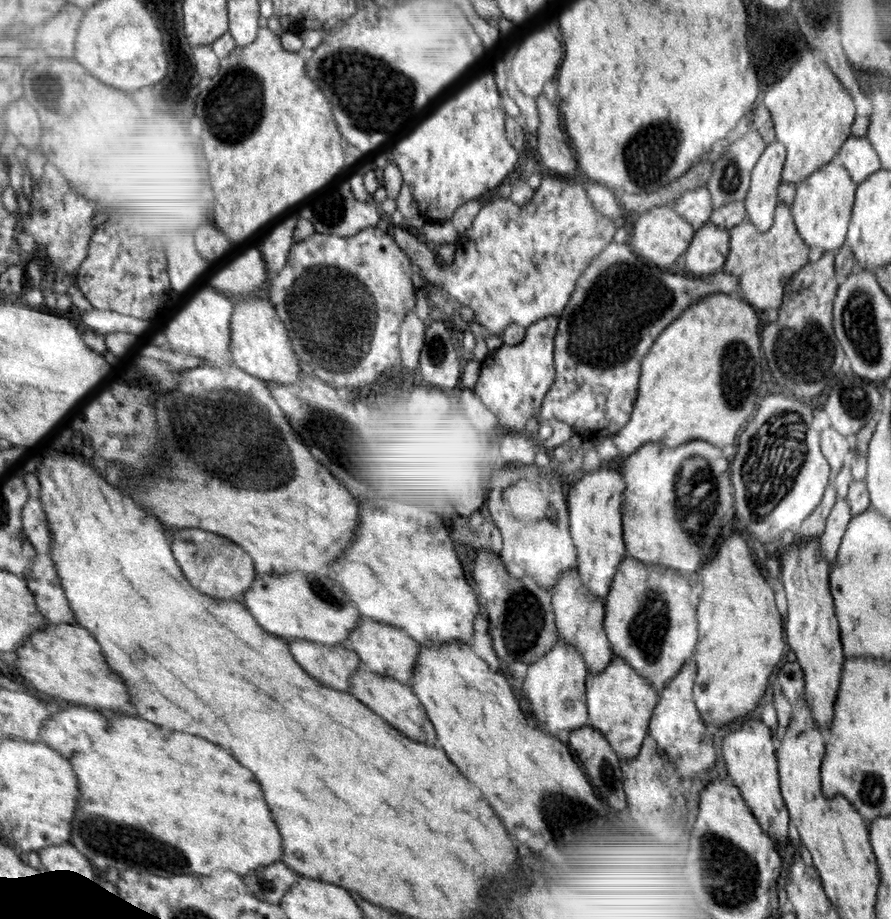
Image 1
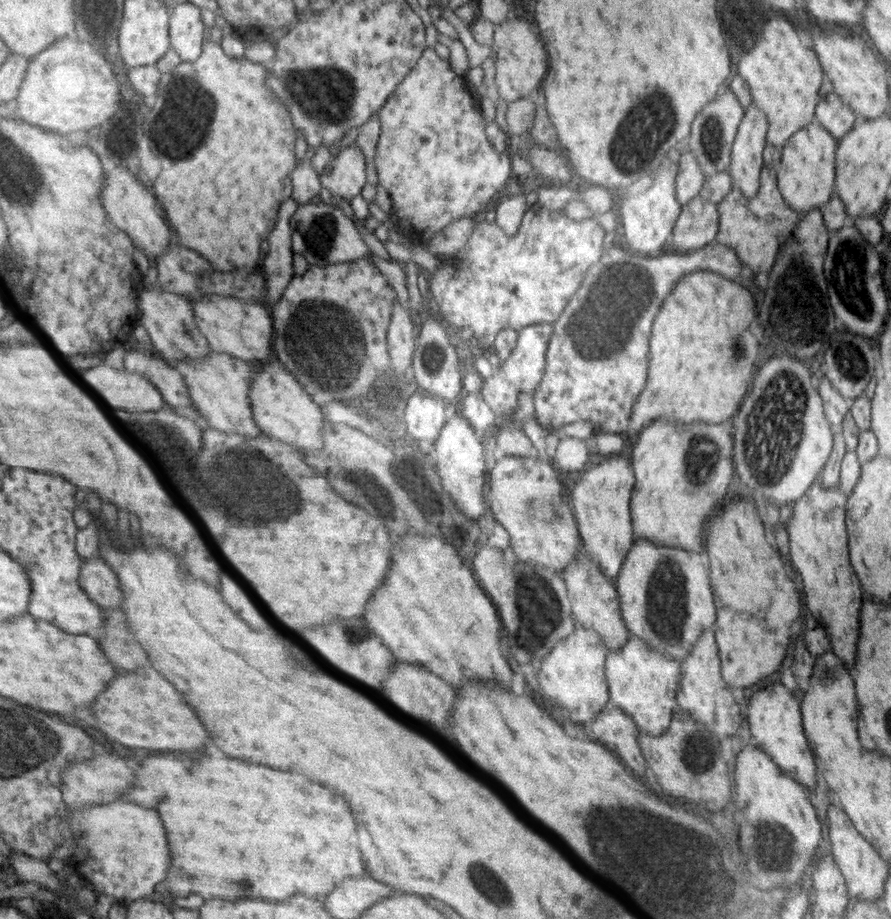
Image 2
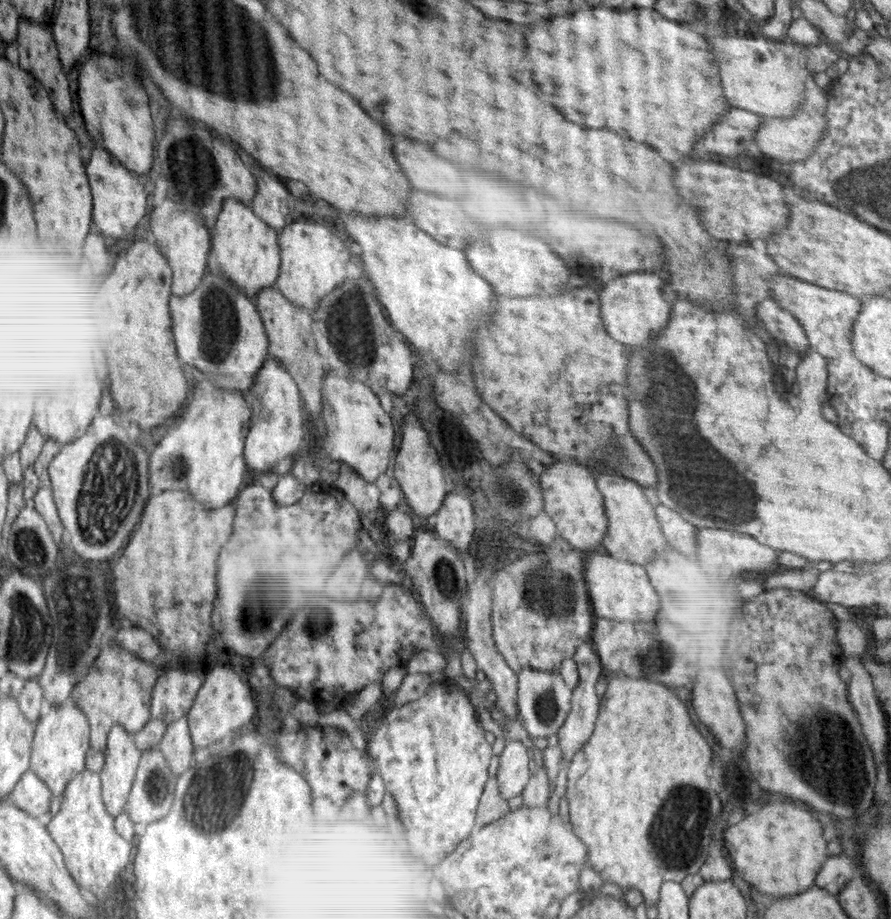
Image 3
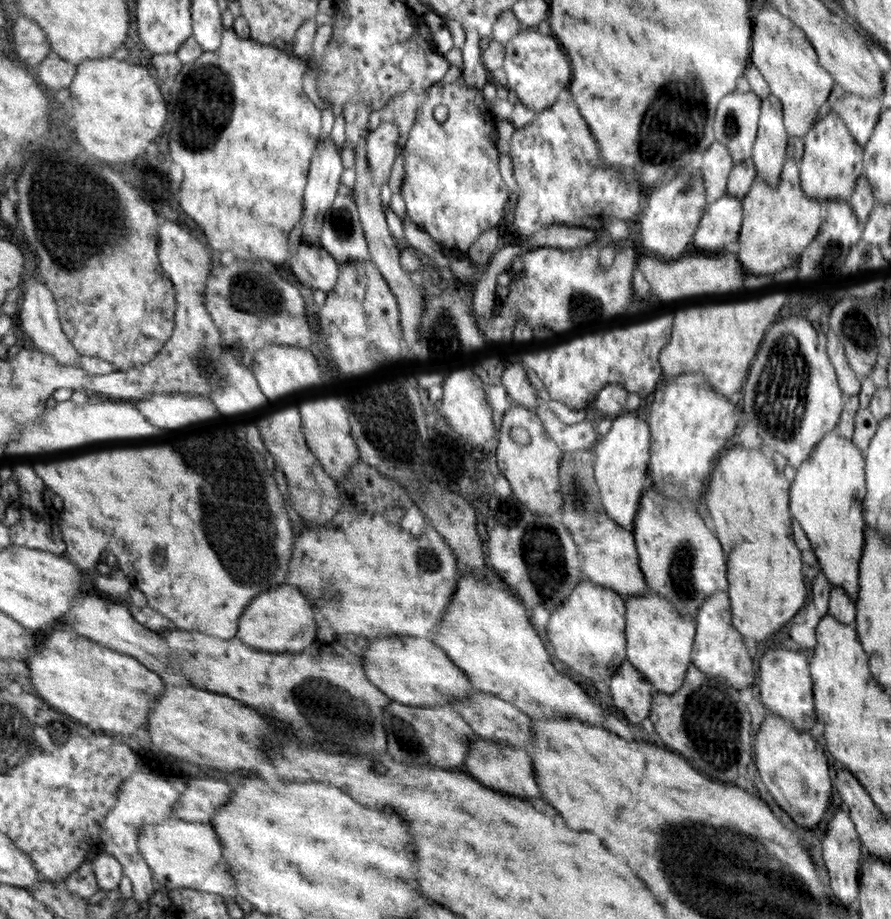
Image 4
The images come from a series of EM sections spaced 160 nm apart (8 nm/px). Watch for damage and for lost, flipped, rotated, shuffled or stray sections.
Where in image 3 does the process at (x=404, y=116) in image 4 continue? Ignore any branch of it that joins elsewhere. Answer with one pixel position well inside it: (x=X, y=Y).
(x=491, y=806)

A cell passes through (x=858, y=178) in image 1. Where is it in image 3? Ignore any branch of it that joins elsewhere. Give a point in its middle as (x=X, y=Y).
(x=31, y=795)

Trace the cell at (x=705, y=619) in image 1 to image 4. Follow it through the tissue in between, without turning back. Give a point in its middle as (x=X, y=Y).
(x=749, y=501)

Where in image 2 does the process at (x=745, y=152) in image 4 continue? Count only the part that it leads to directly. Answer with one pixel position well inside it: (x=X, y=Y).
(x=712, y=135)

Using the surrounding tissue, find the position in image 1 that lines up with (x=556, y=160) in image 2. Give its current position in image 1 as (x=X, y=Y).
(x=577, y=155)

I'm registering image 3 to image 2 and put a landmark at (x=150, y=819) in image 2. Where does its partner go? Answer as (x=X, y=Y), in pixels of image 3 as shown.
(x=765, y=106)

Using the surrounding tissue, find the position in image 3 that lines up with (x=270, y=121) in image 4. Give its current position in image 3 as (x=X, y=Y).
(x=608, y=818)

